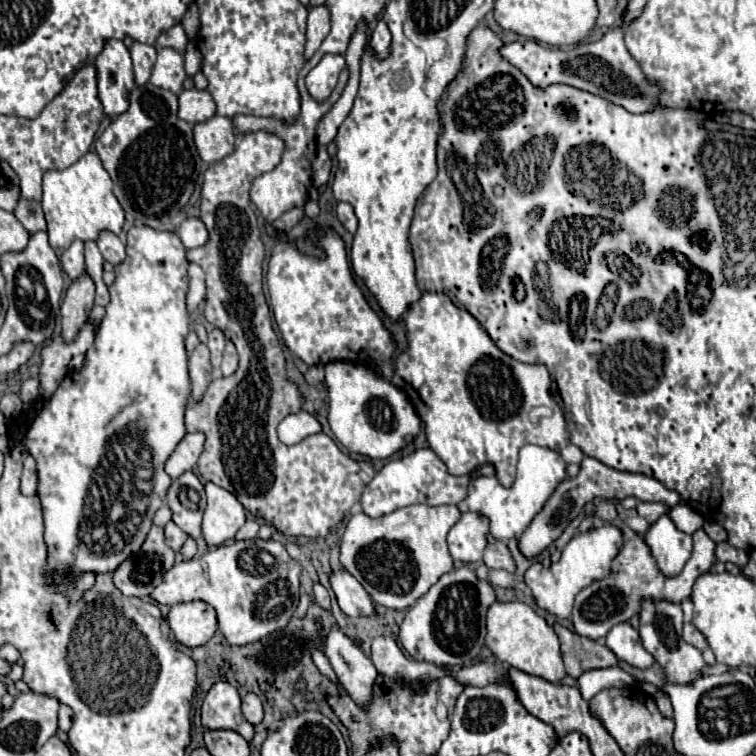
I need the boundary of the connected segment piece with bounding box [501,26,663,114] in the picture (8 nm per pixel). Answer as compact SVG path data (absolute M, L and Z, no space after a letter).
M621 26L607 32L599 42L583 42L583 44L569 48L569 50L541 46L533 40L519 40L519 42L505 44L501 48L501 54L513 66L517 66L531 80L533 86L545 88L545 86L555 84L555 82L569 84L569 86L587 90L591 94L597 94L597 96L601 96L617 106L623 106L625 110L629 110L633 114L653 112L659 104L659 96L663 90L659 86L659 82L649 80L643 74L639 62L629 54L629 50L623 42L623 28Z

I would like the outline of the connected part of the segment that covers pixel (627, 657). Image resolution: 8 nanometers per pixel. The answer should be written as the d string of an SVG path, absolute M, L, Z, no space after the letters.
M617 624L607 634L607 648L623 662L635 666L635 668L649 668L655 660L653 656L643 648L639 632L629 624Z

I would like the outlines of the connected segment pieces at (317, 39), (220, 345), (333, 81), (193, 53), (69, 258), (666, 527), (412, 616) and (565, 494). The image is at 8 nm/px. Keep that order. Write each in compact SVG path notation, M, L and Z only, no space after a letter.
M317 6L317 8L309 10L305 60L309 60L319 50L319 46L323 44L327 34L329 34L329 12L327 12L327 8L325 6Z
M213 330L209 332L209 342L207 342L209 350L211 350L211 366L213 370L219 370L221 366L221 358L223 358L223 348L225 348L225 336L221 330Z
M325 54L323 60L313 68L305 78L309 94L317 100L323 102L331 96L331 92L337 86L337 78L346 67L344 56L337 54Z
M189 42L187 52L185 52L185 66L187 66L187 76L193 78L201 70L201 54L197 52L195 44Z
M75 240L65 254L61 256L61 266L71 280L77 280L85 272L85 258L83 258L83 242Z
M669 514L659 516L659 520L649 526L645 536L647 536L647 544L651 548L651 554L655 556L661 572L665 576L679 574L693 550L691 536L681 532L673 524Z
M461 566L439 578L405 614L399 626L399 642L413 660L431 662L437 666L471 666L487 636L487 610L497 602L495 588L481 580L475 570Z
M585 456L583 462L581 462L581 470L575 478L565 478L557 488L555 492L551 494L551 498L545 502L543 510L533 518L533 522L529 524L529 528L521 534L519 538L519 550L533 558L537 554L541 554L553 540L557 540L557 536L565 530L565 526L577 518L583 510L585 510L585 504L587 502L593 502L597 498L605 498L605 500L623 500L627 496L635 496L637 500L643 500L643 502L661 502L661 504L667 504L669 508L673 506L679 506L683 500L681 496L675 492L675 490L667 490L659 480L655 478L649 478L645 474L631 474L631 472L619 472L615 468L609 468L605 464L601 464L599 460L595 458L589 458Z

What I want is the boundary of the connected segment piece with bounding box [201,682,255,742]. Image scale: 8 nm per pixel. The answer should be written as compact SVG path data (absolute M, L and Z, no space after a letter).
M215 682L201 706L201 722L209 730L227 728L239 732L247 742L253 740L253 726L241 714L241 700L235 686L229 682Z

